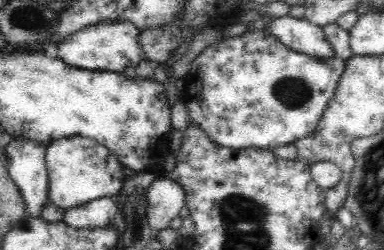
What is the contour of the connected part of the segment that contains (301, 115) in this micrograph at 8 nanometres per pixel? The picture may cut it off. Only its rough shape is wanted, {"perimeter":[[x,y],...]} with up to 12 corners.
{"perimeter":[[253,29],[180,88],[215,145],[274,149],[316,129],[345,58]]}

